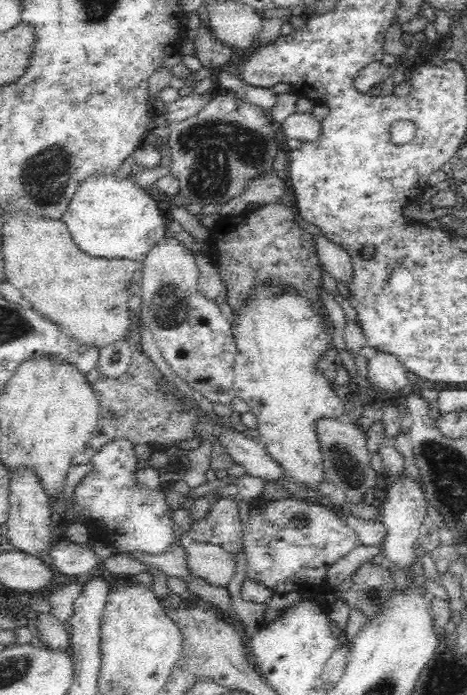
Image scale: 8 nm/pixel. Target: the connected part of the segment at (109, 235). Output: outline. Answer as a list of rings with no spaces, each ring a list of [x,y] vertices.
[[[116,171],[84,176],[61,219],[82,251],[102,258],[141,262],[146,251],[166,233],[164,218],[152,194],[136,184],[134,178],[122,178]]]

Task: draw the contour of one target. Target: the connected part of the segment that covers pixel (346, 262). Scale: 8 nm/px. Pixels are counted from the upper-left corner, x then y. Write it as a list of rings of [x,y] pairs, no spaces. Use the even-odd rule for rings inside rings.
[[[311,234],[311,242],[322,269],[330,273],[335,280],[346,284],[351,275],[350,255],[324,235]]]

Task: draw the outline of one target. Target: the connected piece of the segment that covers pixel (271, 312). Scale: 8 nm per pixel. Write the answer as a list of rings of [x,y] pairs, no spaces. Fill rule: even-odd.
[[[264,279],[260,283],[256,283],[250,290],[250,294],[247,295],[247,298],[243,300],[243,303],[234,307],[232,311],[232,316],[234,316],[234,322],[232,322],[231,333],[233,334],[233,341],[235,342],[237,348],[237,355],[235,356],[235,361],[233,364],[233,375],[235,376],[233,385],[234,392],[236,397],[242,398],[246,404],[249,406],[249,411],[256,416],[258,434],[260,434],[260,440],[266,449],[266,452],[278,461],[286,473],[292,475],[292,480],[298,485],[306,485],[315,489],[322,479],[325,478],[324,467],[322,465],[322,451],[320,450],[320,443],[318,442],[317,435],[317,424],[318,421],[324,420],[336,420],[342,419],[344,414],[346,414],[346,408],[344,407],[344,398],[342,392],[339,389],[330,385],[330,381],[326,379],[325,375],[322,374],[318,362],[322,361],[322,358],[326,357],[326,352],[332,348],[334,342],[334,322],[328,317],[328,312],[324,313],[322,309],[322,304],[313,302],[308,296],[299,294],[299,291],[286,283],[282,279],[274,281],[273,279]]]

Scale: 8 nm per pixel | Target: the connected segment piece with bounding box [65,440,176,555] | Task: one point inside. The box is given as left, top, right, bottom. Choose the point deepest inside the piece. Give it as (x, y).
(131, 518)

